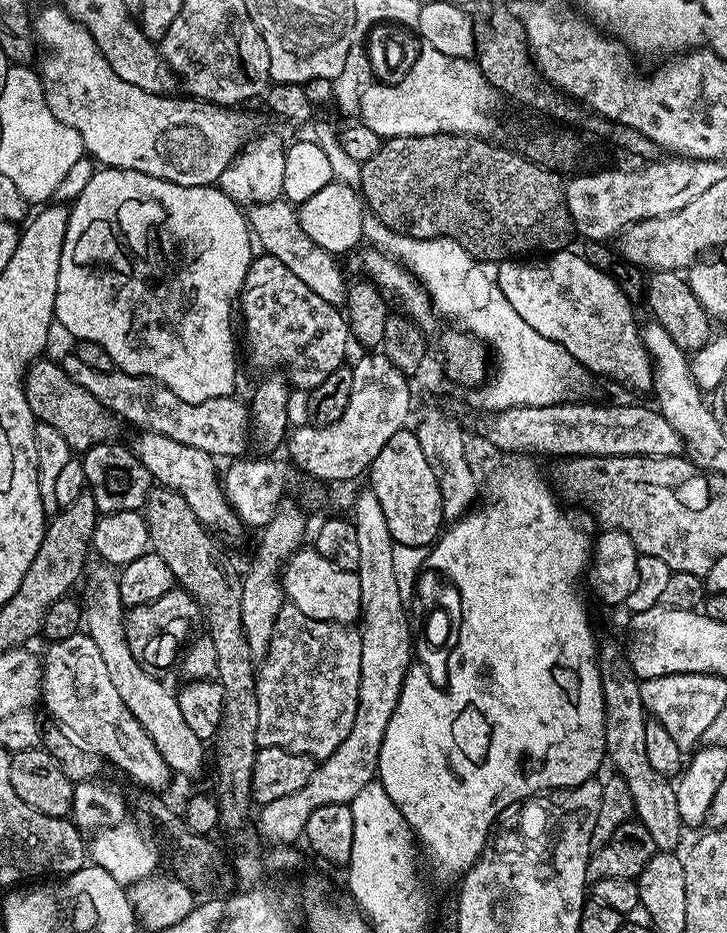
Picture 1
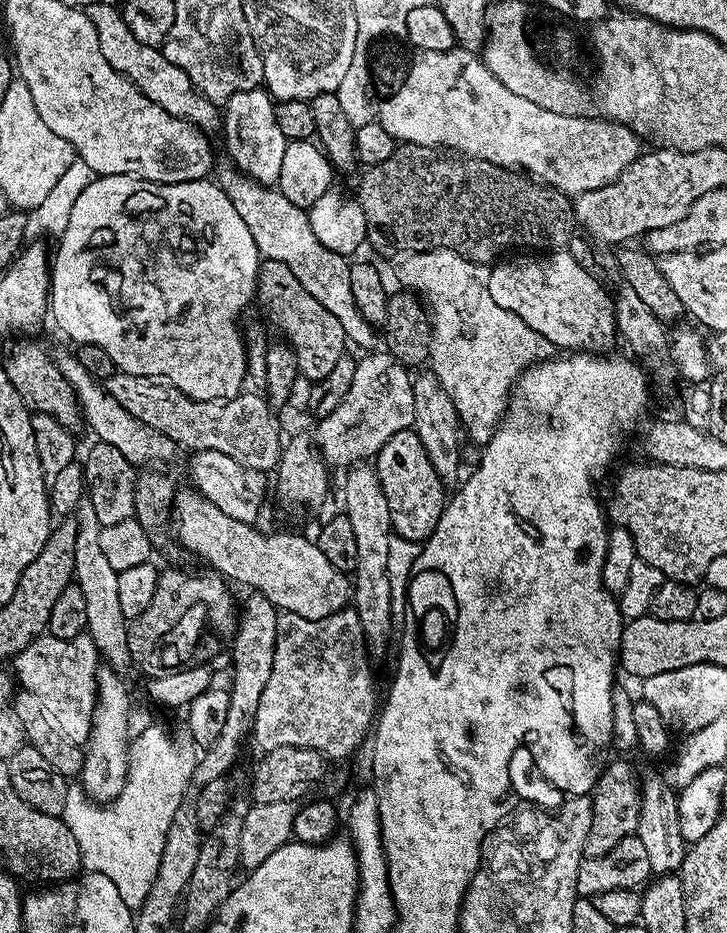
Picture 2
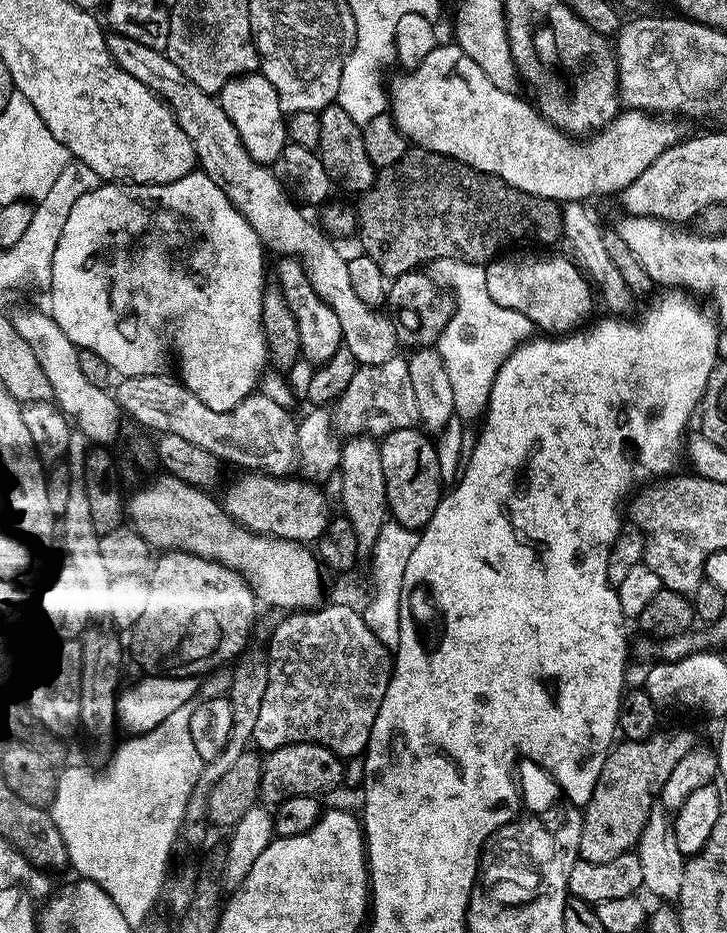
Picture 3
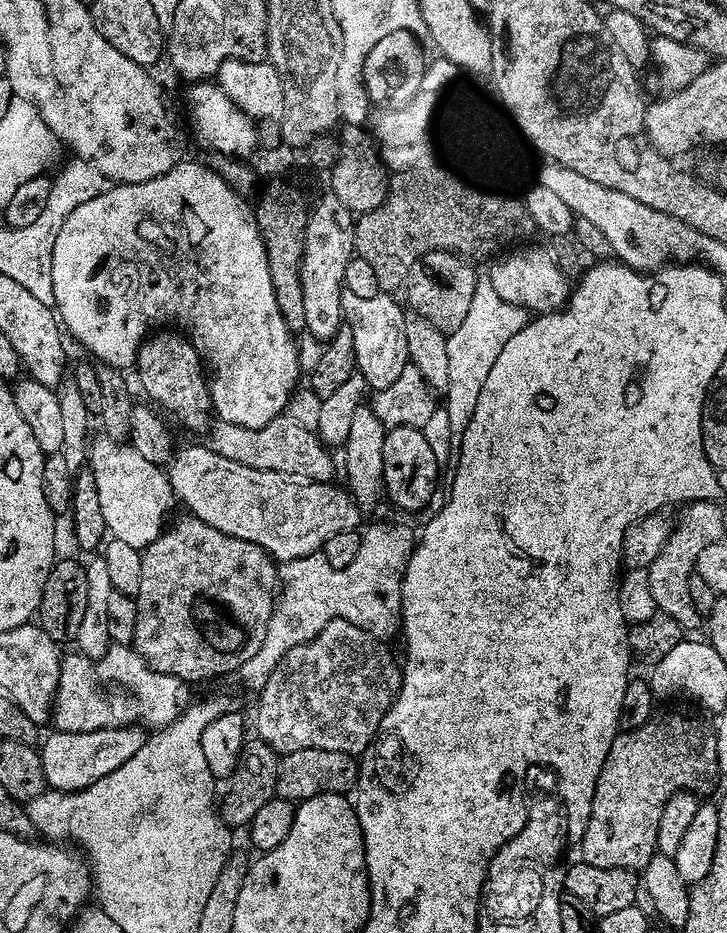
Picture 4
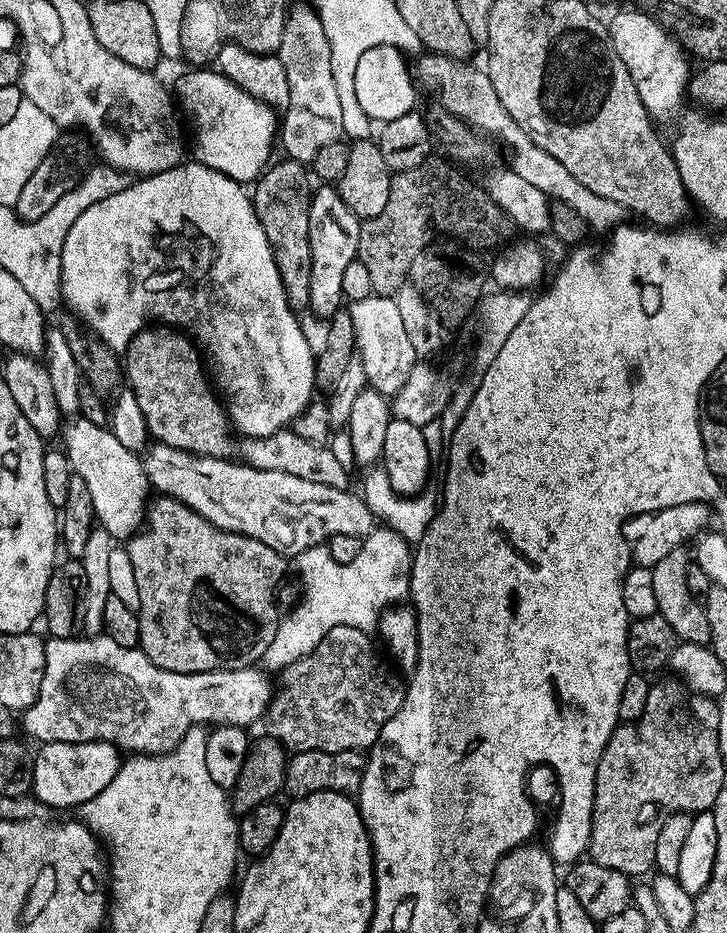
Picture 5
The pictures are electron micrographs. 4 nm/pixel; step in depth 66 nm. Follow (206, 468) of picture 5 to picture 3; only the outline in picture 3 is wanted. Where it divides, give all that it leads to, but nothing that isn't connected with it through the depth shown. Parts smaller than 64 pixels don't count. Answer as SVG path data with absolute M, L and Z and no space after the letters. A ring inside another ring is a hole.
M255 470L240 477L224 492L222 511L237 525L255 532L257 536L267 536L281 542L311 545L320 539L330 519L328 500L319 492L315 483L303 478L281 478L269 476Z

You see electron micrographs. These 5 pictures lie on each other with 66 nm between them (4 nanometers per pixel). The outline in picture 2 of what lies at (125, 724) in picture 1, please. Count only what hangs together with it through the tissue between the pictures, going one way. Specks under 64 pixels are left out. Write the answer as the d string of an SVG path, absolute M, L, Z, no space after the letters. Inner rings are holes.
M47 634L39 636L14 657L15 664L14 676L19 687L24 687L40 703L40 712L48 723L47 727L67 742L87 745L88 735L92 733L92 715L98 703L98 653L91 638L87 634L69 640Z

